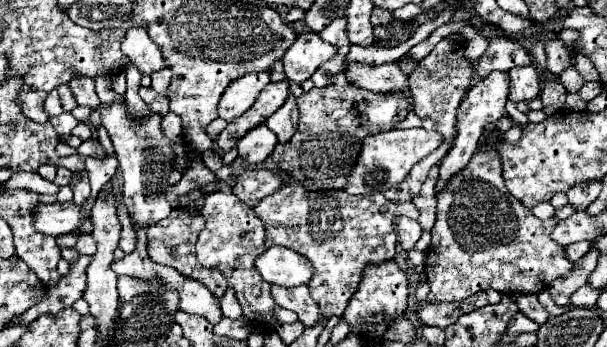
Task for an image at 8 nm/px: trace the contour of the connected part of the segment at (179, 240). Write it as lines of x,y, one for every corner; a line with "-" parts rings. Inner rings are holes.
172,209
172,213
166,219
162,219
160,223
150,227
150,231
148,231
148,255
154,263
174,267
184,277
190,277
190,279
204,283
212,291
214,297
222,297
226,287
228,287
224,275
222,273
210,273
204,267
200,267
198,261
196,261
194,243
196,243
198,233
202,229
204,229
204,217
200,213
190,213
190,211
184,211
184,209

